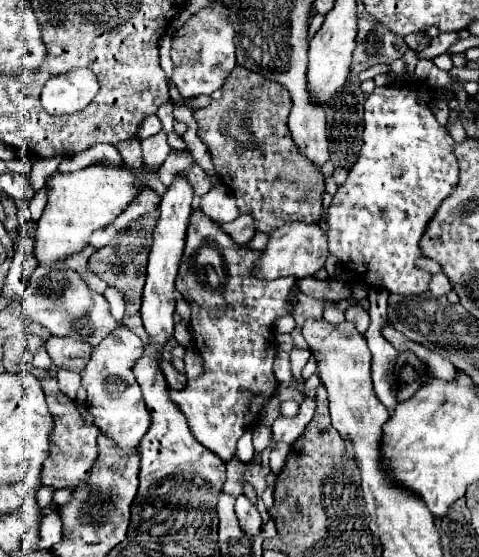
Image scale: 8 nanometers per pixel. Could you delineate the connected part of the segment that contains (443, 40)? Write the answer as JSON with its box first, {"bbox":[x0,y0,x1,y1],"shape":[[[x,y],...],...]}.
{"bbox":[418,32,458,60],"shape":[[[444,32],[430,40],[430,44],[424,50],[418,50],[418,60],[434,60],[436,56],[448,52],[448,46],[458,40],[456,32]]]}

